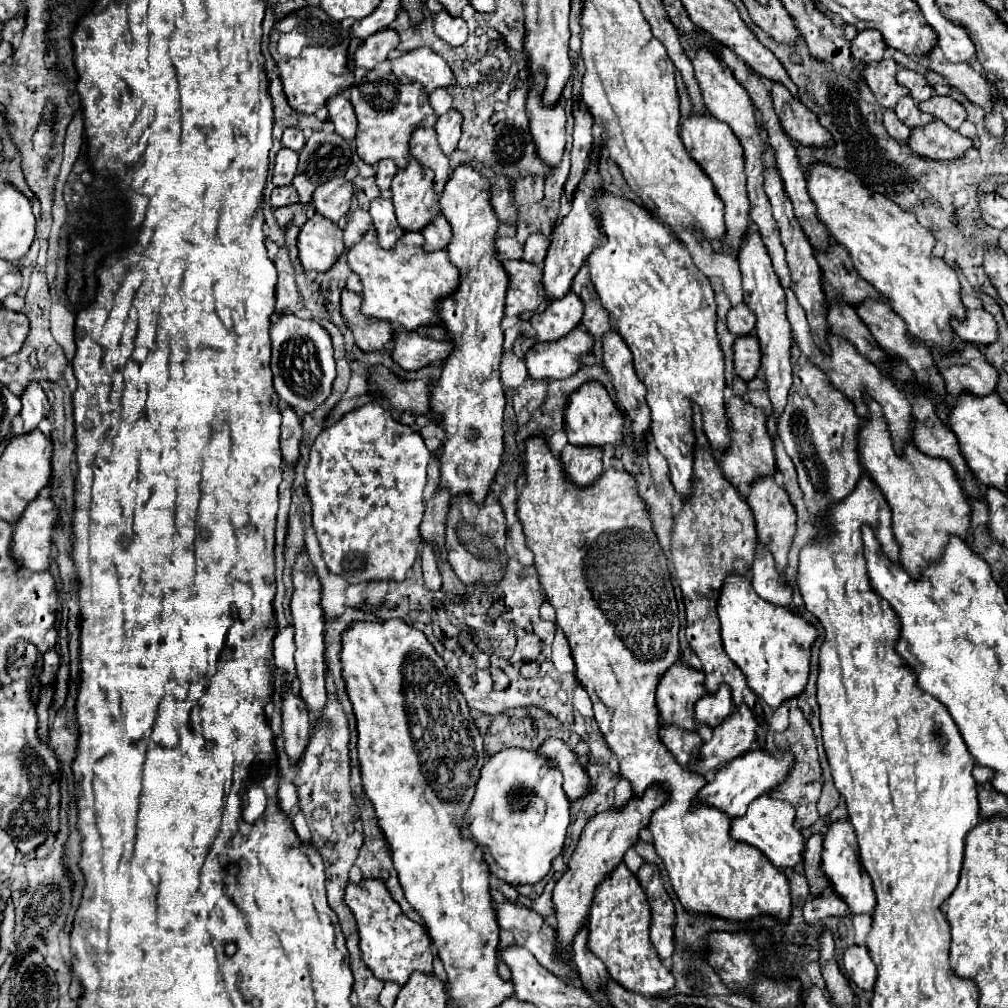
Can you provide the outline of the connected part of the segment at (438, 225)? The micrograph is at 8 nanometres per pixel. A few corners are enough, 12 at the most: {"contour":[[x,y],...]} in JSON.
{"contour":[[443,216],[433,218],[421,232],[423,250],[445,248],[451,228]]}

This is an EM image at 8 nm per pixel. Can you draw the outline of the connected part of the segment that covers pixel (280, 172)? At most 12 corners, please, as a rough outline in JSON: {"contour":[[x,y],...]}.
{"contour":[[281,148],[275,156],[273,184],[291,184],[299,154]]}

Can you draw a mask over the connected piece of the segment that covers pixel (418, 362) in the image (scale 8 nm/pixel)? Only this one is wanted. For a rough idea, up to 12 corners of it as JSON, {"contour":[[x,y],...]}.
{"contour":[[441,326],[395,330],[391,358],[417,372],[447,354]]}

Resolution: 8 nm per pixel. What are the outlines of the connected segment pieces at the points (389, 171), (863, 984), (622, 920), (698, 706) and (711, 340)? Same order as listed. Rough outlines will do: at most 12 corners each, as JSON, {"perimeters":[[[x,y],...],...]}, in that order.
{"perimeters":[[[393,160],[377,164],[377,186],[387,190],[397,172]],[[851,946],[843,966],[863,990],[875,984],[875,964],[865,946]],[[621,862],[599,884],[589,950],[623,988],[661,996],[673,974],[649,904]],[[731,690],[717,692],[695,702],[695,720],[717,726],[733,708]],[[595,196],[587,268],[691,494],[691,400],[729,446],[709,278],[643,206]]]}

